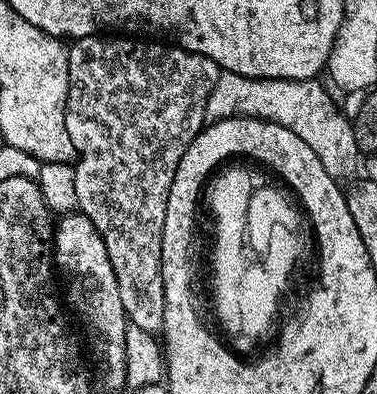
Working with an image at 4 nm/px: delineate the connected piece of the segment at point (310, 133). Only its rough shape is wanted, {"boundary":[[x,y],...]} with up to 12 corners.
{"boundary":[[220,73],[207,118],[276,122],[313,152],[353,134],[319,80]]}

